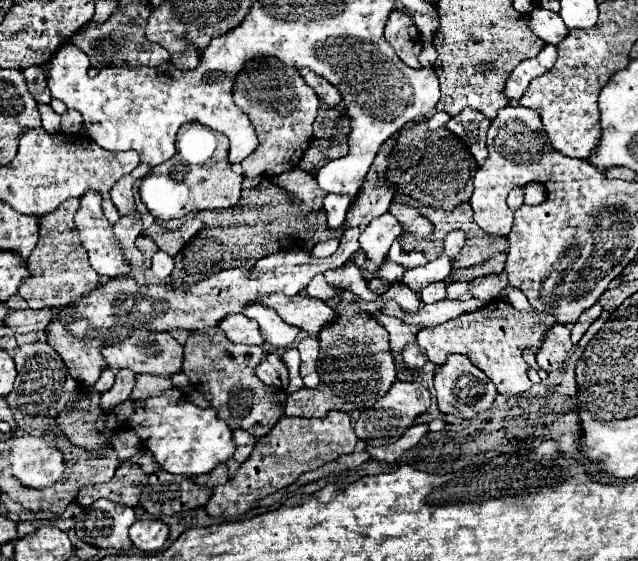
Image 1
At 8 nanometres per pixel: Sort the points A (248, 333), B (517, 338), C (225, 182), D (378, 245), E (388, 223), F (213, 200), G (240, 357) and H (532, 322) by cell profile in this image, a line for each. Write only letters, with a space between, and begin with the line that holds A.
A
B H
C F
D E
G

